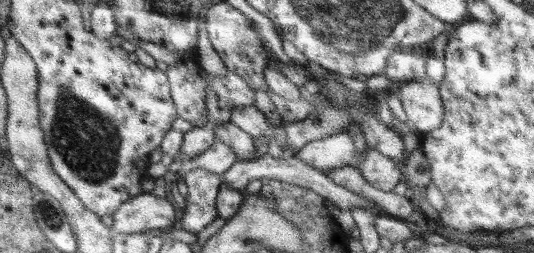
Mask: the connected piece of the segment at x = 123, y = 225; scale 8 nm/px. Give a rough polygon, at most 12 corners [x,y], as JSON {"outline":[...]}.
{"outline":[[143,192],[112,215],[117,233],[162,232],[175,223],[167,198]]}

